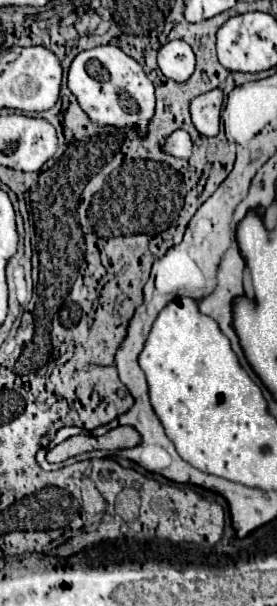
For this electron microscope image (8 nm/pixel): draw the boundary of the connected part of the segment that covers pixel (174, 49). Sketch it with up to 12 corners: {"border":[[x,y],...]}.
{"border":[[172,40],[158,50],[162,72],[176,82],[194,72],[192,48]]}

